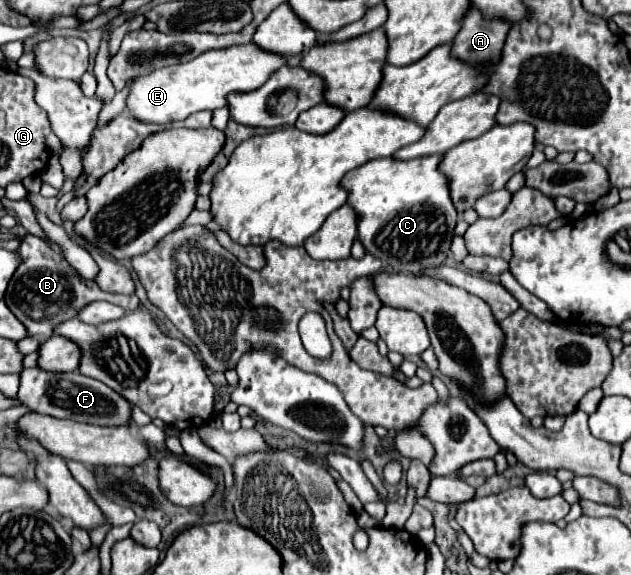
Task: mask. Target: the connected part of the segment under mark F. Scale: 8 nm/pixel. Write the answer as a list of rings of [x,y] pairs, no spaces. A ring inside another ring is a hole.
[[[39,367],[33,369],[23,369],[21,371],[21,387],[17,397],[29,405],[29,409],[45,415],[53,415],[59,419],[73,419],[79,423],[89,423],[89,425],[101,425],[101,427],[127,427],[131,421],[131,409],[133,405],[107,387],[105,383],[85,377],[77,371],[71,373],[49,373]]]

